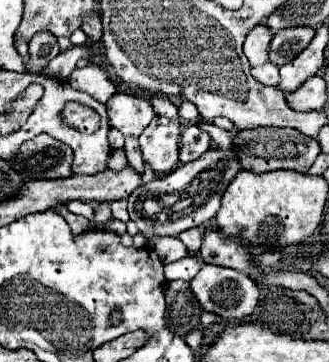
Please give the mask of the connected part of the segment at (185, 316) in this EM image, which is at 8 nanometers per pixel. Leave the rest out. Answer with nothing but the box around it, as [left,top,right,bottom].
[165,281,201,337]

